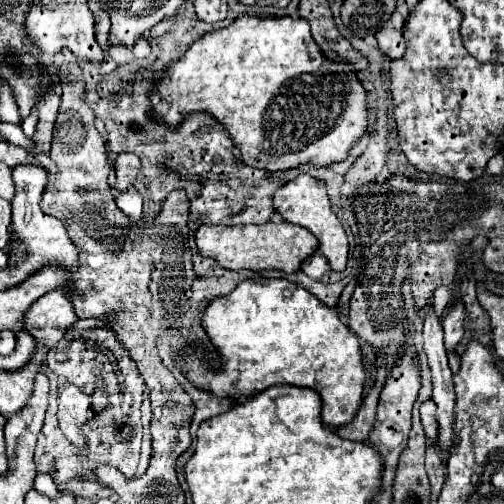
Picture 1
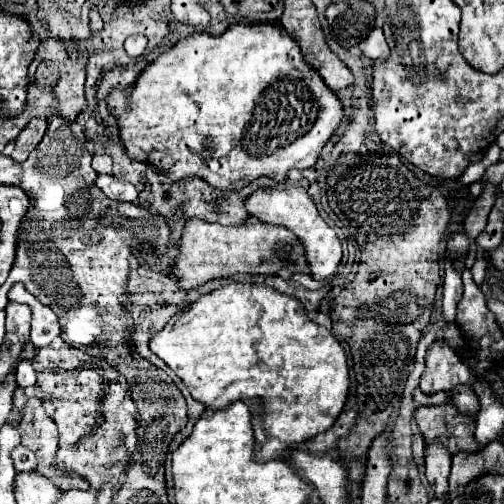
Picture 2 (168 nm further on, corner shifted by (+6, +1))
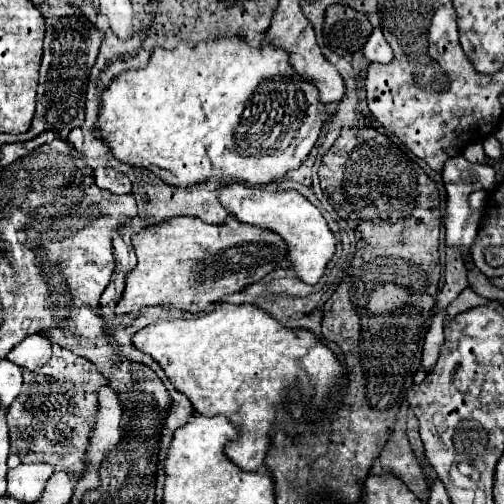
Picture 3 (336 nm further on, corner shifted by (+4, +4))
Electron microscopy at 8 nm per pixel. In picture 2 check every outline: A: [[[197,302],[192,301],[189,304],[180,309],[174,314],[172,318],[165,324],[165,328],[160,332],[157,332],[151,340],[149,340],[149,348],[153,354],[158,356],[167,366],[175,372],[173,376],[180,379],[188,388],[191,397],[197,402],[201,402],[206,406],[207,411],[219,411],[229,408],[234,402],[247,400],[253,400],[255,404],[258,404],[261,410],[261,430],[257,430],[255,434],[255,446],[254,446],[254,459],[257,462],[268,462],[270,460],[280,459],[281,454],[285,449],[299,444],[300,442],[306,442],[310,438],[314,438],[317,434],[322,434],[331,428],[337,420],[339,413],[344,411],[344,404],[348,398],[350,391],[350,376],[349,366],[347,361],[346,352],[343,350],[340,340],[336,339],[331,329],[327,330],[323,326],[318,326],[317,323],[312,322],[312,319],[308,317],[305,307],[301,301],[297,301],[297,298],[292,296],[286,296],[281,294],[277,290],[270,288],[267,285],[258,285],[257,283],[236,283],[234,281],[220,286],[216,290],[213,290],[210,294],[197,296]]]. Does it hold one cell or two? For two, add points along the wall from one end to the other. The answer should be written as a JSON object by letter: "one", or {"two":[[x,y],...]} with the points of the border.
{"A":"one"}

